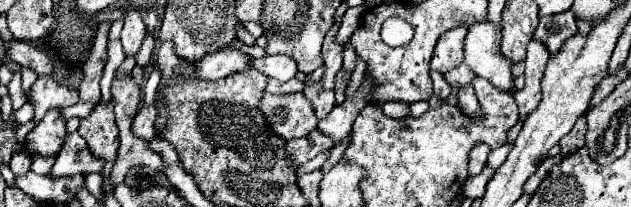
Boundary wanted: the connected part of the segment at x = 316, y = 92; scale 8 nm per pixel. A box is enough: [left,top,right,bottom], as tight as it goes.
[303,83,335,119]

